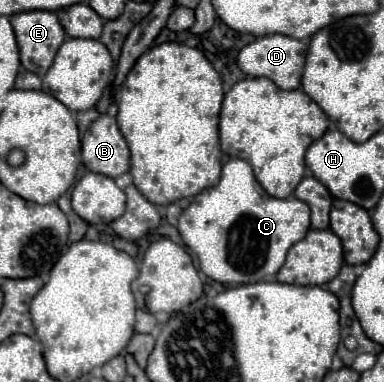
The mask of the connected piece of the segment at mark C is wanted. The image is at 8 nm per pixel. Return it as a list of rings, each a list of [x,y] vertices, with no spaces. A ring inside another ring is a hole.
[[[231,158],[217,186],[199,192],[179,218],[183,242],[199,258],[205,276],[221,284],[251,284],[275,276],[283,266],[287,250],[309,232],[309,208],[297,198],[273,198],[255,180],[251,166]]]

